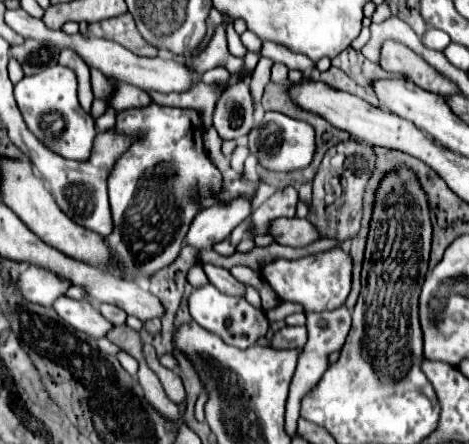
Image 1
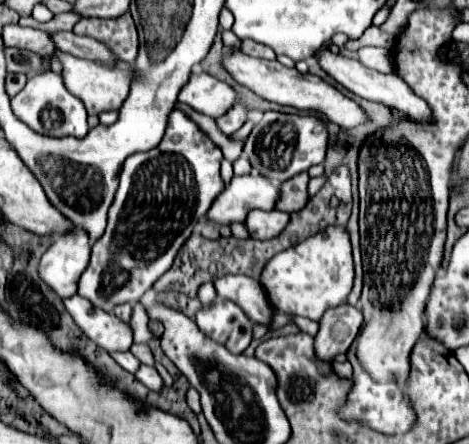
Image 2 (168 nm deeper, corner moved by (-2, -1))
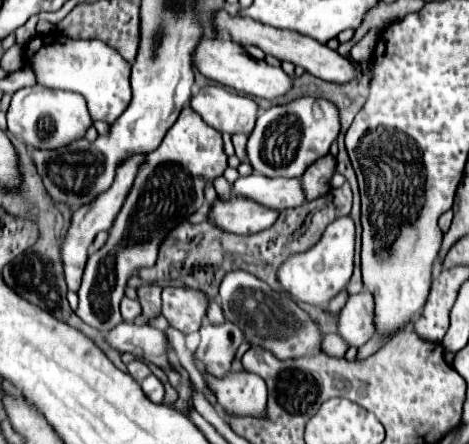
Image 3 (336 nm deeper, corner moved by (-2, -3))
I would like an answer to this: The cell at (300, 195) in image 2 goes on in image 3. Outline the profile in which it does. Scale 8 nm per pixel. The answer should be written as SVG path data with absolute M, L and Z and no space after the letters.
M325 155L323 159L317 159L313 165L307 167L307 171L301 177L301 187L305 191L305 199L313 201L329 191L329 179L335 171L335 159L331 155Z

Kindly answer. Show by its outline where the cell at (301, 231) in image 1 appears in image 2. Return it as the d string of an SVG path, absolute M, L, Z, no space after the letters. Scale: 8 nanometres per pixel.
M251 209L249 217L245 219L245 227L253 239L271 239L277 237L289 221L289 213L273 209L273 211L261 211Z

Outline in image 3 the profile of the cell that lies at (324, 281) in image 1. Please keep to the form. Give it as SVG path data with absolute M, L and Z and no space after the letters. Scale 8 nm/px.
M341 217L333 221L321 239L303 253L289 255L277 269L277 281L295 301L309 305L327 305L339 291L343 291L353 275L353 245L355 245L355 225L351 217Z

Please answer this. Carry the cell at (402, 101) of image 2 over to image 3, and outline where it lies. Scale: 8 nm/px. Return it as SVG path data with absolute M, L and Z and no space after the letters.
M219 11L215 23L217 23L217 29L227 29L231 33L233 41L237 41L239 45L257 45L267 55L273 55L281 61L291 61L293 65L301 65L305 71L309 71L311 75L315 75L323 81L343 85L343 83L361 79L359 67L355 67L355 63L351 63L349 57L343 57L337 51L331 51L327 45L317 43L313 37L297 35L295 31L279 31L275 27L265 27L261 23L253 23L251 19L237 19L237 15L229 15L227 11Z

